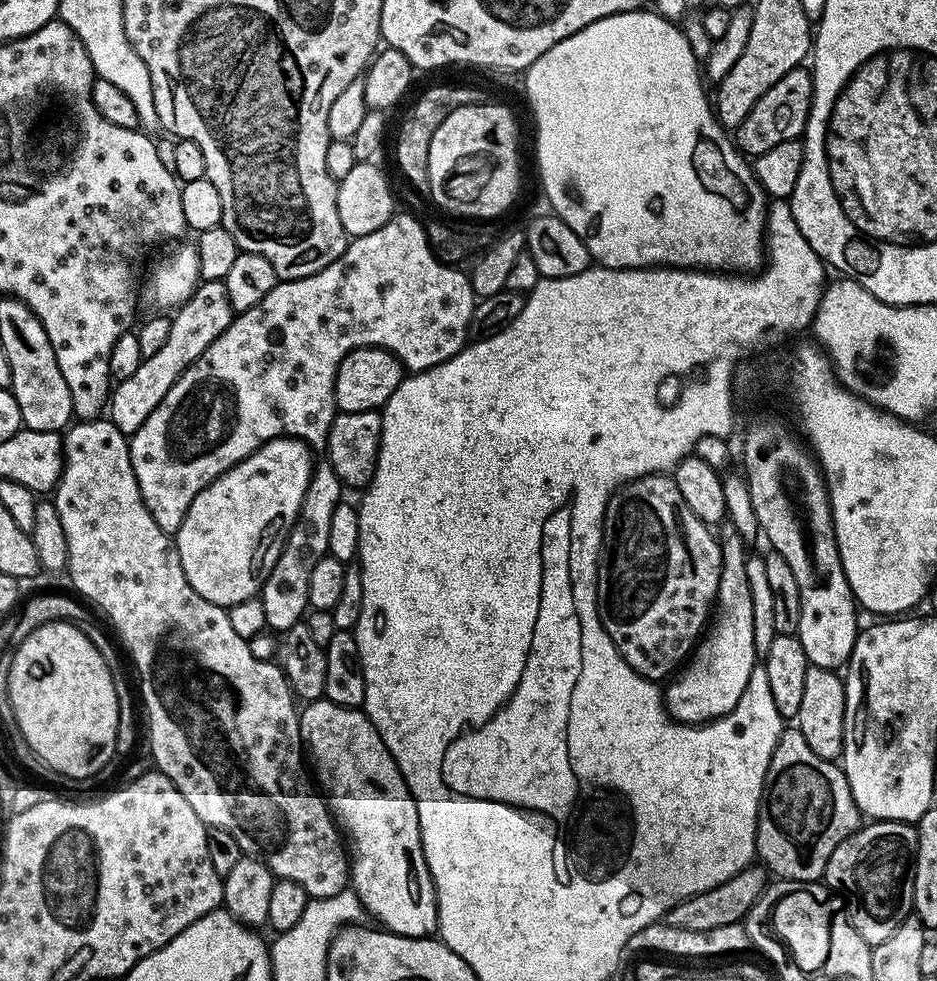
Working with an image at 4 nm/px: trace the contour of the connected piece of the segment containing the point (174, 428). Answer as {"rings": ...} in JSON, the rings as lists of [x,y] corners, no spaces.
{"rings":[[[393,214],[374,234],[358,236],[348,241],[348,249],[339,256],[330,266],[310,274],[306,278],[297,280],[282,280],[276,283],[274,290],[258,302],[258,306],[250,306],[250,310],[239,313],[232,321],[230,326],[210,346],[190,365],[186,371],[180,375],[178,382],[170,386],[166,398],[158,402],[158,406],[142,422],[142,426],[137,432],[131,433],[128,449],[130,458],[134,466],[134,474],[138,478],[138,486],[142,490],[142,498],[158,526],[164,532],[175,534],[182,526],[186,518],[188,508],[198,498],[198,494],[203,488],[209,488],[223,472],[230,470],[238,462],[242,462],[254,450],[258,450],[266,442],[281,438],[291,438],[293,440],[303,440],[309,448],[313,450],[323,449],[328,443],[328,431],[332,425],[332,419],[338,415],[336,407],[336,371],[346,358],[348,352],[353,352],[356,348],[385,348],[387,352],[392,352],[400,359],[409,373],[424,372],[427,368],[438,366],[454,354],[458,354],[469,343],[468,323],[472,321],[472,315],[478,303],[478,297],[472,291],[472,282],[467,271],[451,264],[443,264],[436,255],[432,253],[432,247],[428,245],[428,233],[425,225],[419,224],[412,216],[400,216]]]}

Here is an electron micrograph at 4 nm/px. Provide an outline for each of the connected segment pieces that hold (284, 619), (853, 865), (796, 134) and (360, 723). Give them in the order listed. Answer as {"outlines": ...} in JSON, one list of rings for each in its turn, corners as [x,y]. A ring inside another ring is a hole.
{"outlines":[[[[326,462],[317,463],[312,473],[312,480],[308,483],[298,518],[290,530],[278,562],[274,562],[274,570],[270,570],[270,578],[266,578],[262,589],[268,628],[277,633],[283,634],[294,625],[301,623],[309,611],[310,574],[314,571],[315,564],[328,555],[330,517],[334,515],[336,505],[341,503],[340,492],[342,493],[342,485],[332,467]]],[[[877,820],[865,823],[853,836],[848,836],[830,854],[823,879],[833,893],[844,901],[854,930],[862,934],[869,946],[886,942],[907,916],[913,915],[916,851],[920,833],[911,823]]],[[[801,66],[782,74],[758,102],[746,114],[746,118],[735,129],[734,143],[745,157],[755,158],[766,154],[766,150],[780,145],[781,142],[800,140],[804,135],[804,127],[812,105],[812,73],[807,67]]],[[[323,698],[311,701],[305,708],[308,709],[299,713],[300,738],[318,784],[320,779],[322,795],[346,841],[350,853],[351,891],[359,898],[365,913],[387,931],[397,932],[399,936],[431,937],[438,928],[436,887],[422,850],[418,806],[398,770],[398,762],[394,762],[386,742],[382,742],[378,730],[363,711],[343,708]]]]}

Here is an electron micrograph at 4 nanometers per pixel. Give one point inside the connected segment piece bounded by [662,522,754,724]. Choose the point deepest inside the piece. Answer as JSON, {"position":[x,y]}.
{"position":[710,683]}

